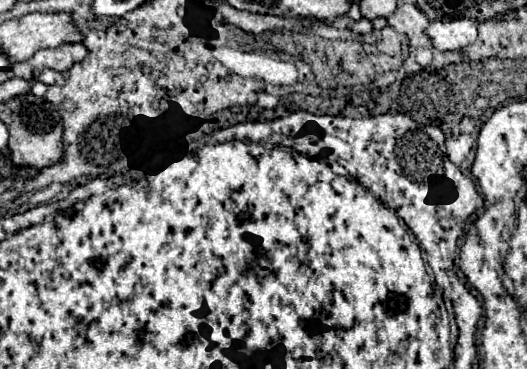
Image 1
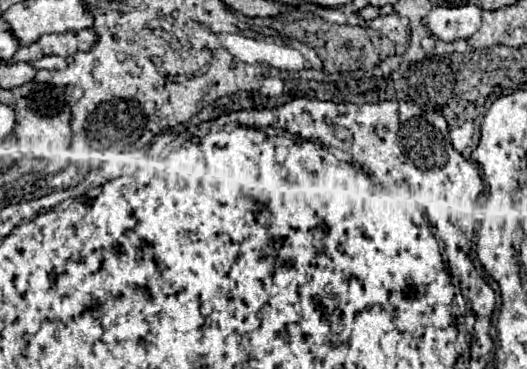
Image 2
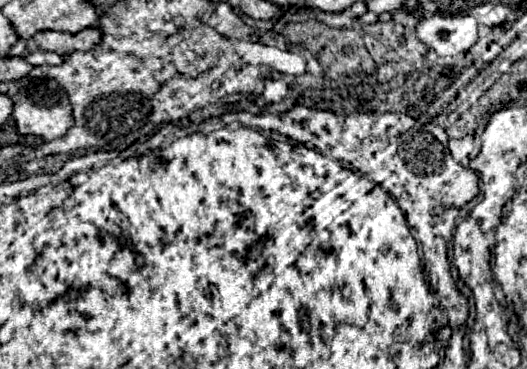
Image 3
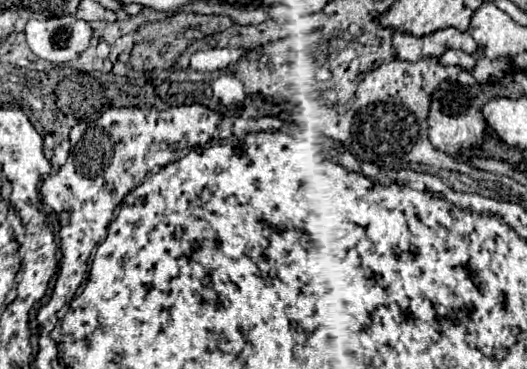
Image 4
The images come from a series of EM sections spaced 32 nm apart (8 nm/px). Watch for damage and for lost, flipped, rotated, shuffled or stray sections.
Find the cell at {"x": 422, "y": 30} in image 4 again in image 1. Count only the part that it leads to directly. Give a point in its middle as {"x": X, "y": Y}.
{"x": 20, "y": 39}

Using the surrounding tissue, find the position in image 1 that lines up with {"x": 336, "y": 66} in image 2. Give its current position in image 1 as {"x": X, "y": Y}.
{"x": 332, "y": 80}

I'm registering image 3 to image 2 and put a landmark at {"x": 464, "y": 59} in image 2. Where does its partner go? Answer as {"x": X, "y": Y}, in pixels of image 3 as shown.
{"x": 462, "y": 71}

